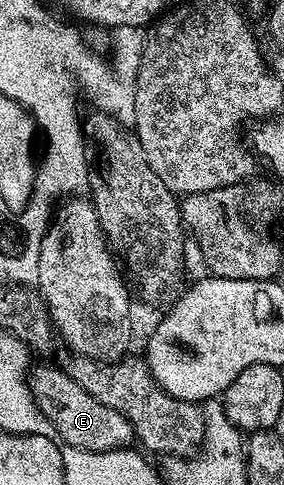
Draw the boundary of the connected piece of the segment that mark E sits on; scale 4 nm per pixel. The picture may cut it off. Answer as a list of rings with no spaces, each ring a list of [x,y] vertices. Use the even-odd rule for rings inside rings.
[[[56,364],[37,365],[28,374],[29,390],[39,411],[55,427],[56,440],[61,445],[79,447],[83,451],[111,451],[132,446],[135,441],[131,423],[111,407],[95,399],[71,379]]]

